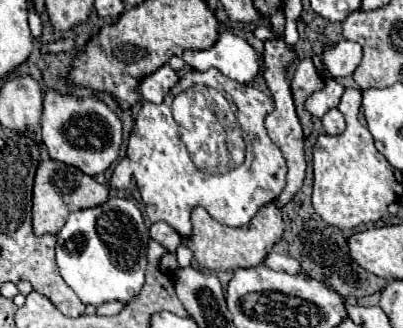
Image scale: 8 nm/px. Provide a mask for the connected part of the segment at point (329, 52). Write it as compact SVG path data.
M347 39L331 43L331 45L323 45L319 53L325 79L327 77L333 77L333 79L349 77L361 63L361 57L363 57L361 45L355 41L347 41Z

